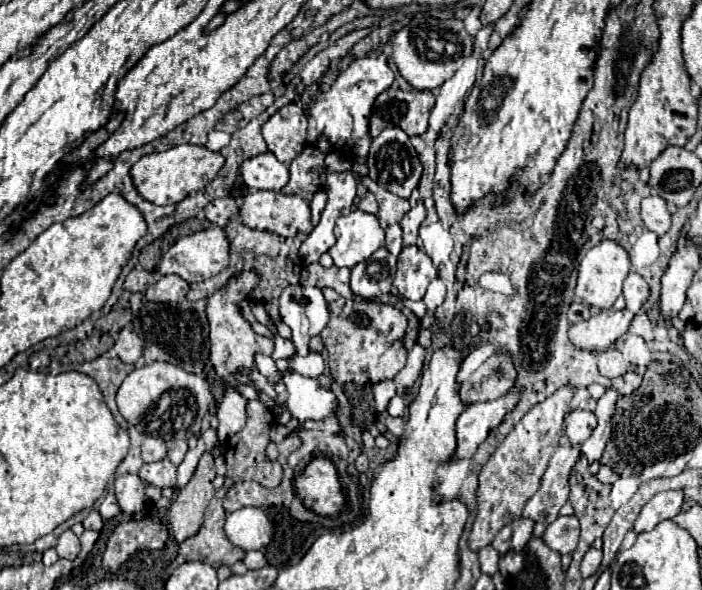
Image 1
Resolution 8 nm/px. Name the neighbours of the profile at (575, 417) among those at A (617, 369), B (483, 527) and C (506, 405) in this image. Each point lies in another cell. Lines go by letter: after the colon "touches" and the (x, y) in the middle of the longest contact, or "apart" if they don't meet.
A: apart
B: touches (564, 419)
C: apart

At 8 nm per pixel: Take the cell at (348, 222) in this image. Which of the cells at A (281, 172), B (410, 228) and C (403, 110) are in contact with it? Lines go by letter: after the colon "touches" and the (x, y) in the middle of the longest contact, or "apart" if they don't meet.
A: apart
B: apart
C: apart

